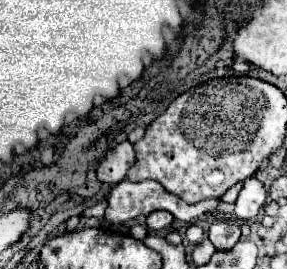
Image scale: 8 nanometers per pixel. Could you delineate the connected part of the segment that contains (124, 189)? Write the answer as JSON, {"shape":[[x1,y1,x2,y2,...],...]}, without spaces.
{"shape":[[122,180,118,186,112,188,110,196,108,196,108,208,106,208,106,214,104,214,104,222,108,228,114,228,118,230,120,226,124,226,128,220,134,220,136,216,144,214,148,216,150,212,156,212,156,210,166,210,170,212,174,218,178,220,184,220,184,222,192,222,196,220,198,216,214,210,218,206,218,200,206,200,206,202,200,202,200,204,186,204,182,202,178,196,170,194,162,184,158,184,156,180,144,180,144,182,130,182,130,180]]}

